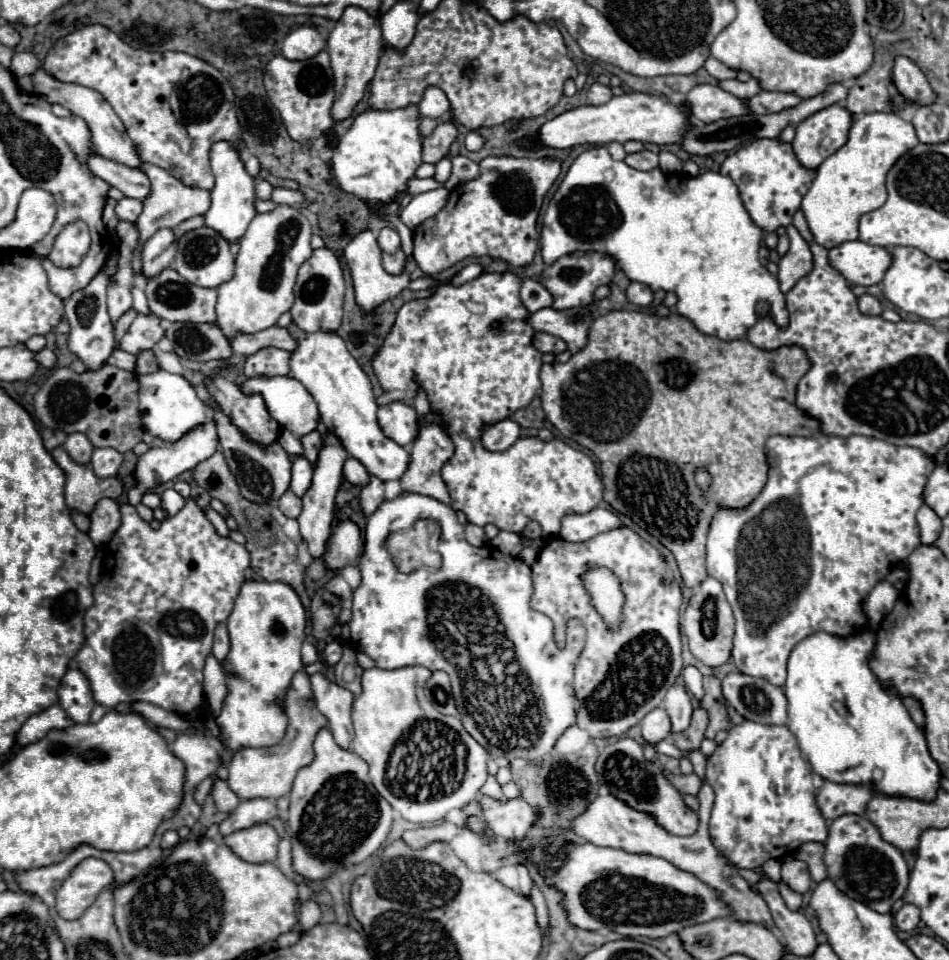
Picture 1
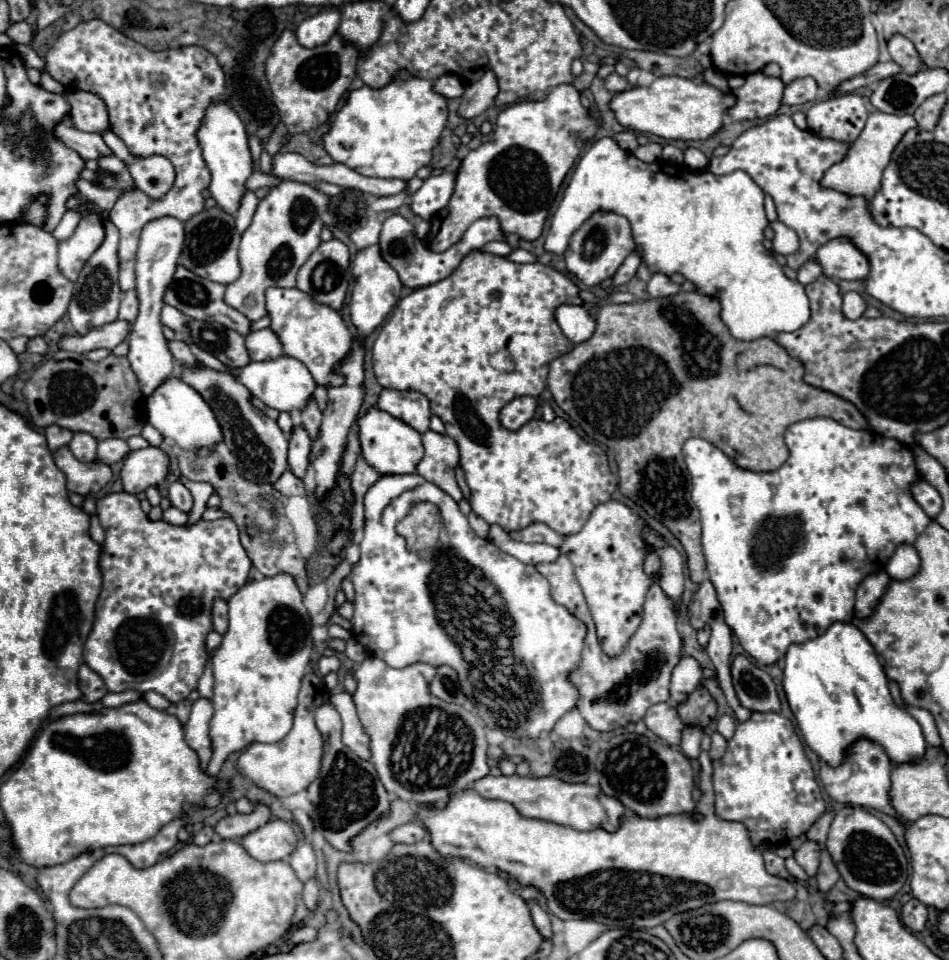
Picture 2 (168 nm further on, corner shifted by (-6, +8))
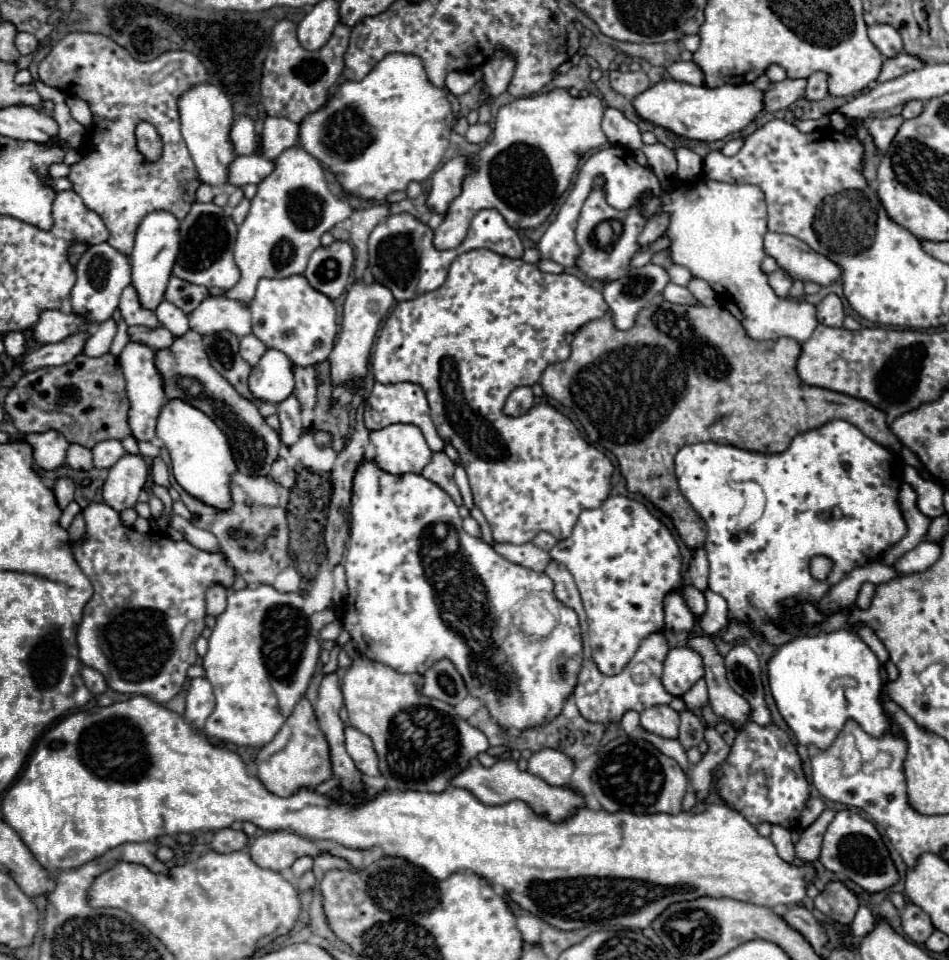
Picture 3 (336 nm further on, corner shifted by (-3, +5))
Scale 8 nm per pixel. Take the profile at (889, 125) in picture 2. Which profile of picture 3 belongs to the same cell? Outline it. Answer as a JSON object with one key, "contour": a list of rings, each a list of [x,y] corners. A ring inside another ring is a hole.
{"contour":[[[893,115],[893,117],[885,117],[885,119],[873,119],[869,125],[869,133],[873,135],[875,145],[879,147],[881,153],[885,153],[885,149],[891,145],[897,129],[901,127],[903,117],[901,115]]]}

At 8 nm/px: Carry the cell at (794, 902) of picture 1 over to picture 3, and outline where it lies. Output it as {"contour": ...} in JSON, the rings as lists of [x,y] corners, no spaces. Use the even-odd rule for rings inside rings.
{"contour":[[[773,825],[773,833],[771,833],[771,841],[775,843],[779,855],[785,859],[785,861],[793,861],[795,859],[795,851],[793,851],[793,843],[791,843],[791,833],[789,829],[781,827],[781,825]]]}

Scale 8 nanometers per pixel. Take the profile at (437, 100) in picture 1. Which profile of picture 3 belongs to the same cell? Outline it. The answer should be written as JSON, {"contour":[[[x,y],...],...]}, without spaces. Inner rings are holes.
{"contour":[[[475,69],[471,73],[465,71],[451,71],[445,79],[445,85],[451,89],[453,95],[463,95],[467,93],[477,81],[481,79],[481,69]]]}

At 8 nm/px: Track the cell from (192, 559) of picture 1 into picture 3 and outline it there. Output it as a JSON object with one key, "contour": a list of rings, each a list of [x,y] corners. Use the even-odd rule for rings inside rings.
{"contour":[[[91,503],[83,509],[83,517],[85,517],[85,535],[81,537],[79,543],[73,543],[73,557],[77,561],[77,565],[81,567],[81,571],[93,581],[93,597],[89,599],[89,603],[83,609],[83,621],[77,629],[77,645],[79,645],[79,659],[87,665],[93,667],[97,671],[101,671],[107,679],[107,685],[111,689],[115,689],[117,693],[127,693],[127,695],[145,695],[157,703],[167,703],[169,699],[173,699],[183,683],[187,681],[187,669],[195,663],[197,653],[195,653],[195,639],[201,635],[201,631],[205,629],[205,591],[209,585],[219,583],[225,587],[233,585],[233,569],[227,565],[225,557],[221,553],[207,553],[201,551],[193,545],[189,545],[187,541],[171,541],[169,537],[153,537],[153,535],[141,535],[131,527],[125,527],[119,519],[119,513],[115,509],[109,509],[109,505],[105,503]]]}

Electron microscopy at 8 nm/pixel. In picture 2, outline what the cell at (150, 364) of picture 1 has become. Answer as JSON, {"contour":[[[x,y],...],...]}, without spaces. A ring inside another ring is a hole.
{"contour":[[[164,216],[164,218],[158,218],[156,222],[148,222],[148,226],[144,226],[140,236],[138,260],[136,260],[136,292],[140,298],[140,314],[132,324],[132,334],[128,340],[130,342],[128,360],[132,364],[132,370],[138,376],[144,396],[152,394],[152,390],[156,390],[156,386],[160,386],[164,378],[172,376],[174,358],[162,334],[160,310],[164,306],[162,302],[164,290],[168,288],[168,282],[172,282],[172,274],[176,270],[176,262],[182,252],[182,244],[184,244],[184,224],[172,216]]]}

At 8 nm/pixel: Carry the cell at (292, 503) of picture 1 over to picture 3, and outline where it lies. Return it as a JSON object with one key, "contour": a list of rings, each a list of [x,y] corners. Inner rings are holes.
{"contour":[[[281,457],[273,463],[273,467],[271,467],[271,477],[273,477],[279,485],[283,485],[283,487],[287,487],[287,489],[291,489],[291,487],[295,485],[295,471],[293,471]]]}

